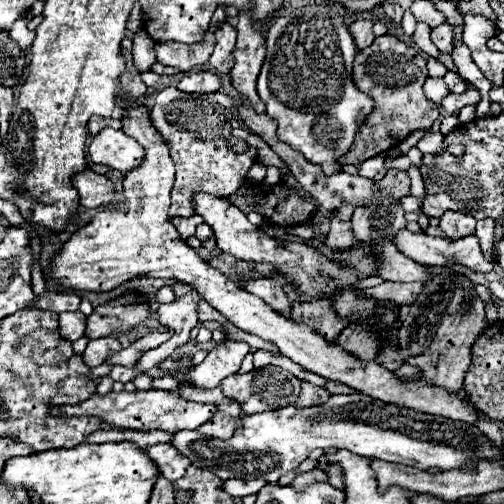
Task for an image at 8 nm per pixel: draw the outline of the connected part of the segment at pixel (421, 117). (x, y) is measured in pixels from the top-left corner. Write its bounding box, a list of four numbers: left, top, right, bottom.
[339,36,439,166]

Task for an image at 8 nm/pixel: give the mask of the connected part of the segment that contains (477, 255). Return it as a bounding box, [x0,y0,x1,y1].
[393,228,493,272]

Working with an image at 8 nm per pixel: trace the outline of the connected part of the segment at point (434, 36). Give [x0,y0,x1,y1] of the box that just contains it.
[431,24,453,54]

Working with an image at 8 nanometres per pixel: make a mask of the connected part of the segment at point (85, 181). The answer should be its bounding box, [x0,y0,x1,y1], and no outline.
[71,168,115,208]

